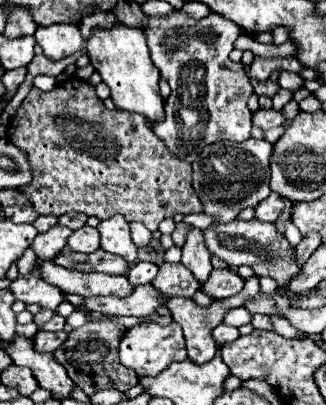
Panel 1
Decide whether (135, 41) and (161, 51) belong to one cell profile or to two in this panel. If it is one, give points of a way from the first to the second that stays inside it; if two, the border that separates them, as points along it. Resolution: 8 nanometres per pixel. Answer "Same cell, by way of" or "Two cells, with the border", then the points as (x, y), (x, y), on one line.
Two cells, with the border (145, 31), (152, 62), (154, 63), (154, 66), (156, 66), (156, 68), (158, 68), (158, 70), (160, 71), (161, 78)

